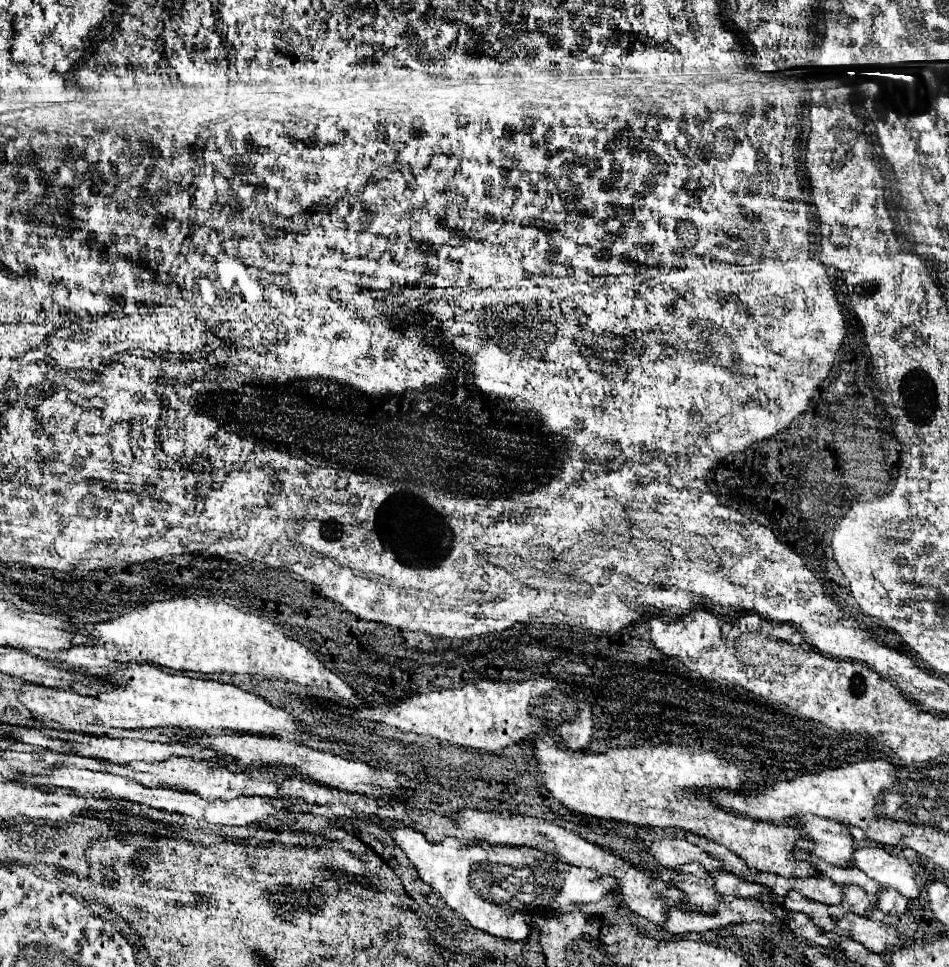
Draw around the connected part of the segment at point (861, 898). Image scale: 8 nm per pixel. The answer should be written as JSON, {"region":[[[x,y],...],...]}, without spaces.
{"region":[[[842,885],[842,891],[844,891],[842,903],[828,907],[828,913],[832,917],[840,917],[840,915],[844,915],[848,911],[852,911],[856,915],[862,915],[862,917],[866,917],[866,915],[872,913],[874,899],[866,891],[862,891],[856,885]]]}

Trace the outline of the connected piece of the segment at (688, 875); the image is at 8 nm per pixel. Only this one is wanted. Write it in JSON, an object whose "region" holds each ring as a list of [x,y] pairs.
{"region":[[[696,863],[676,867],[672,879],[666,881],[666,885],[676,887],[682,893],[686,911],[712,915],[716,911],[716,903],[722,897],[714,891],[714,881],[708,871]]]}

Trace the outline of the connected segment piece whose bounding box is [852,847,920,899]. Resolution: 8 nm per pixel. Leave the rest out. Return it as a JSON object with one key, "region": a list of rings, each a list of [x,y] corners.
{"region":[[[864,847],[852,855],[852,865],[884,887],[894,887],[908,899],[920,897],[916,871],[912,871],[912,865],[904,857],[892,857],[880,847]]]}

